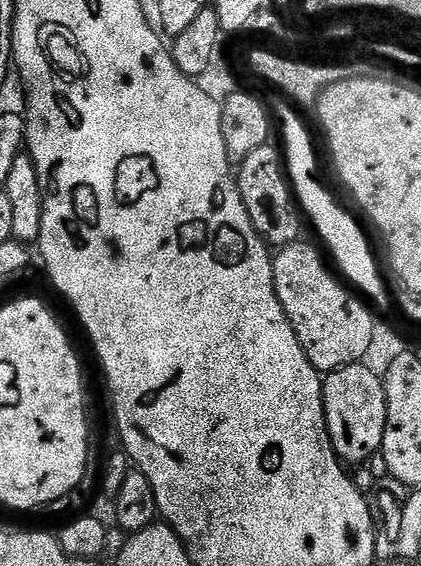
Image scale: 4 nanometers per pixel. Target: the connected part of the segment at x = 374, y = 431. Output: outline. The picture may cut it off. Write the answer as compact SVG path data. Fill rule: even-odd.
M367 363L347 364L323 377L324 417L330 442L345 465L360 464L384 447L386 434L386 390L381 373L371 372Z

